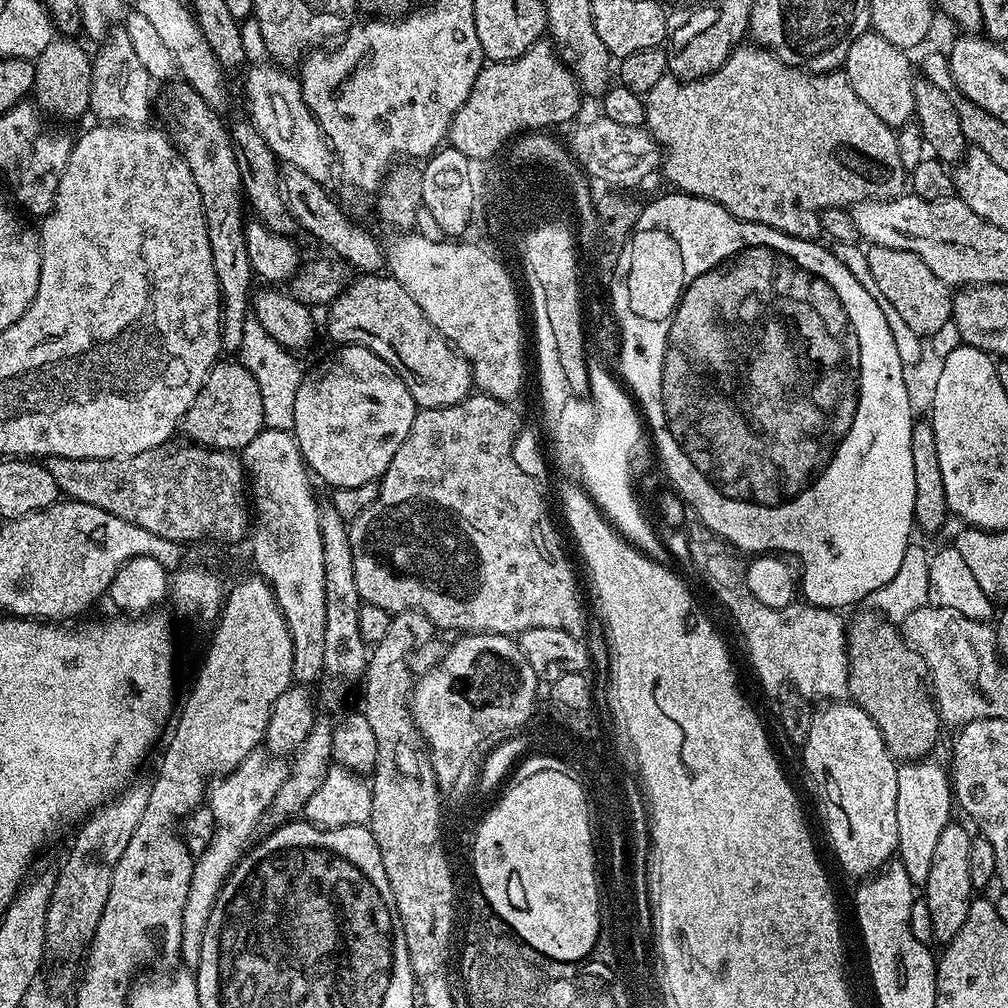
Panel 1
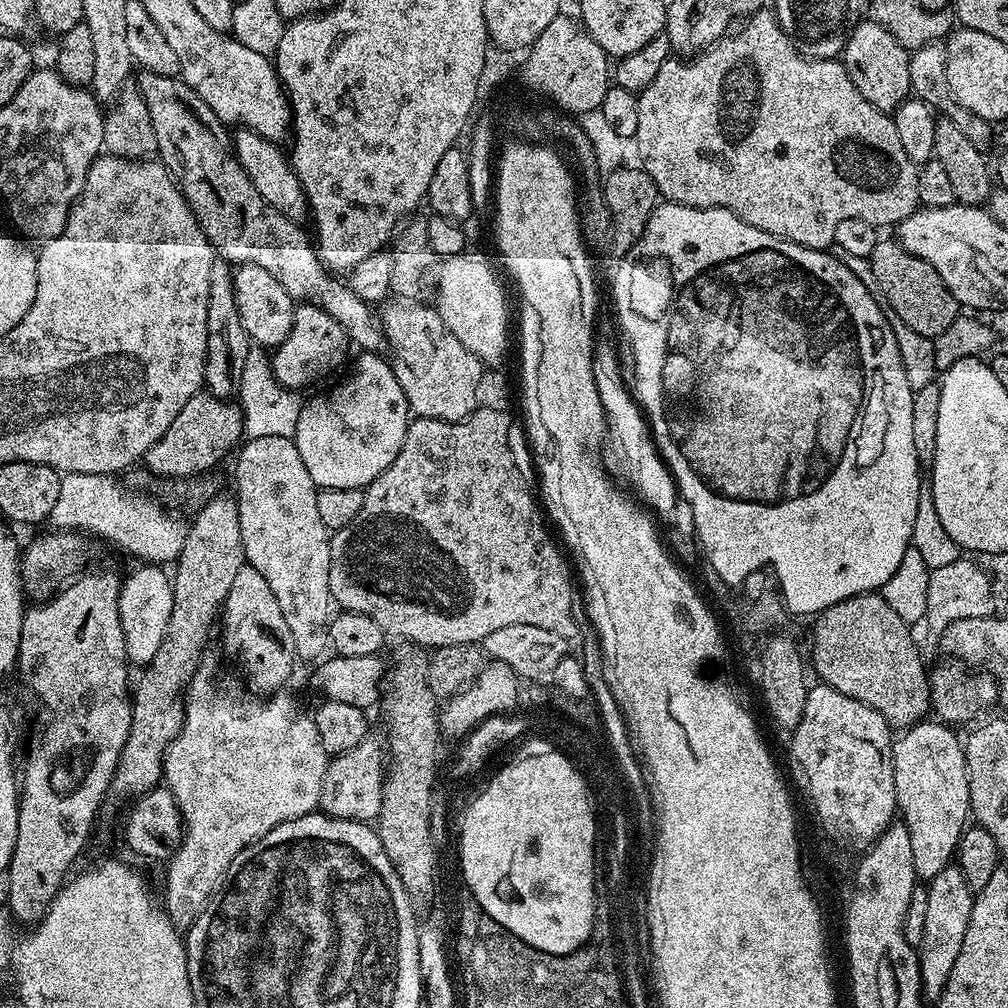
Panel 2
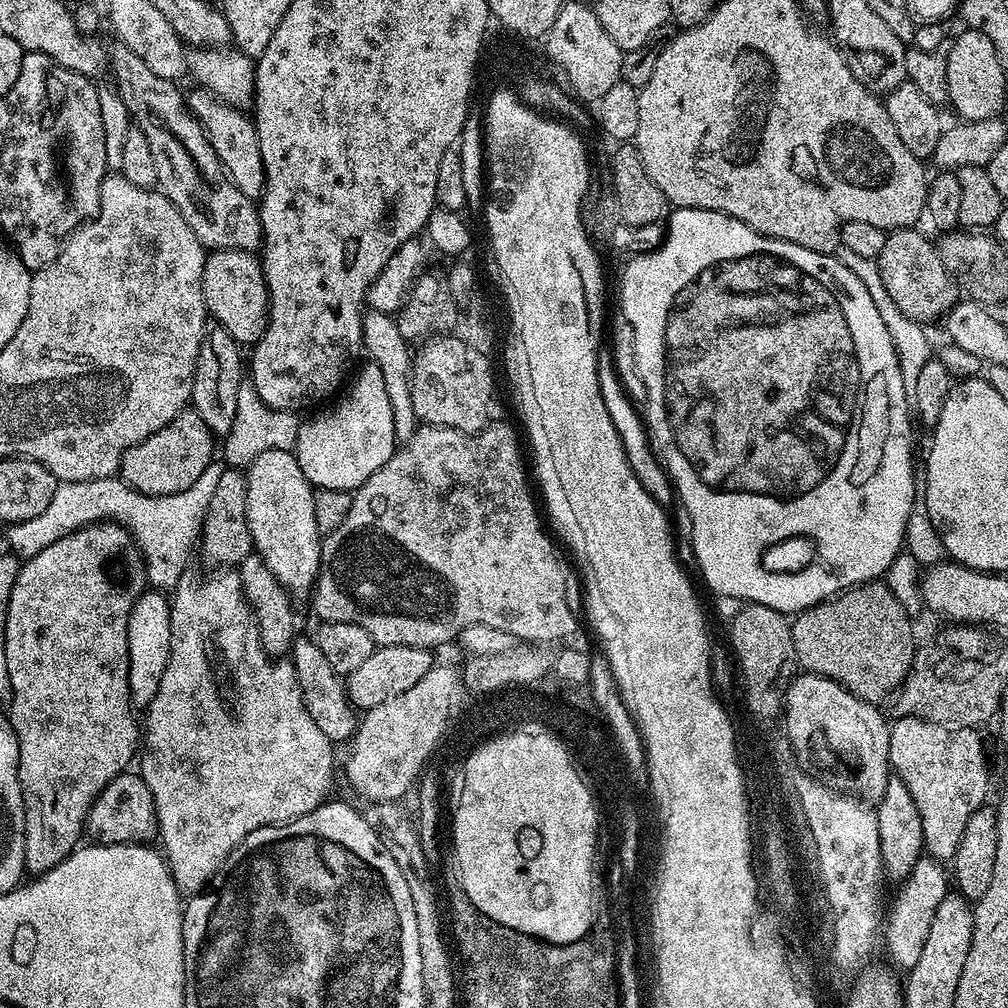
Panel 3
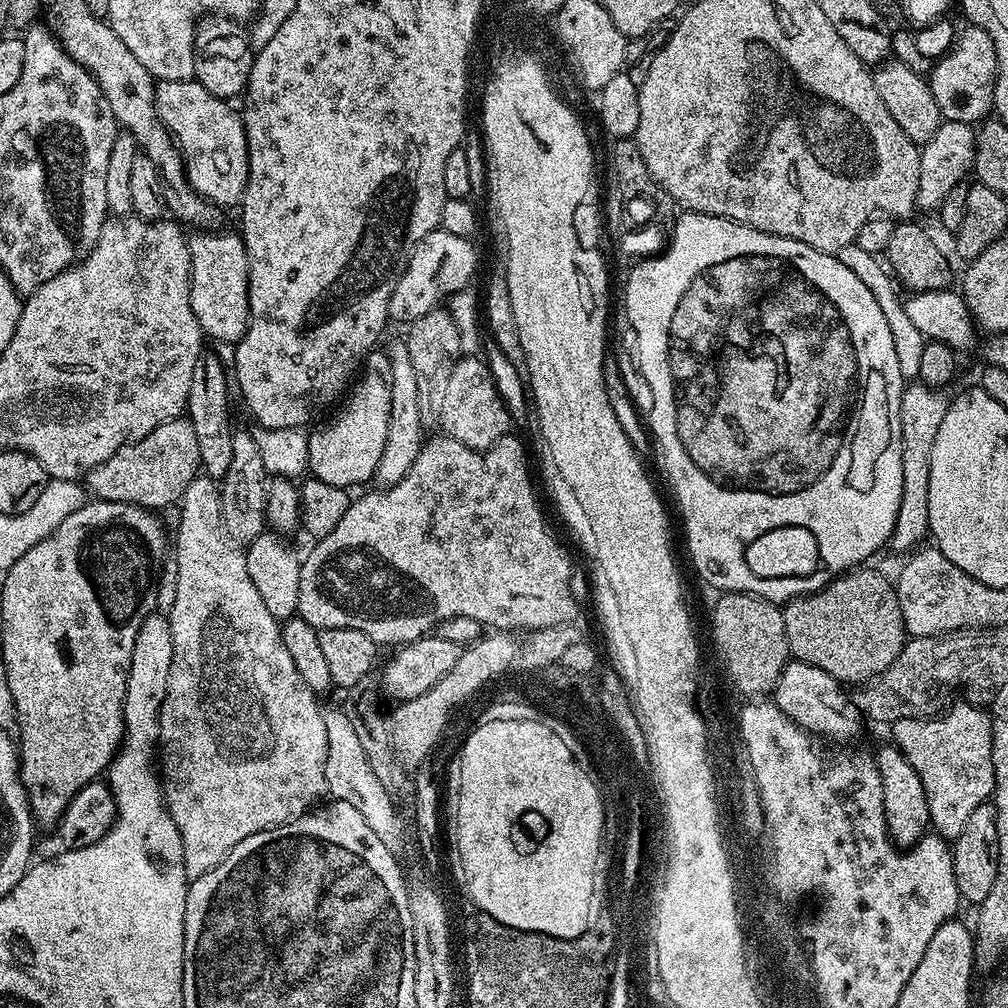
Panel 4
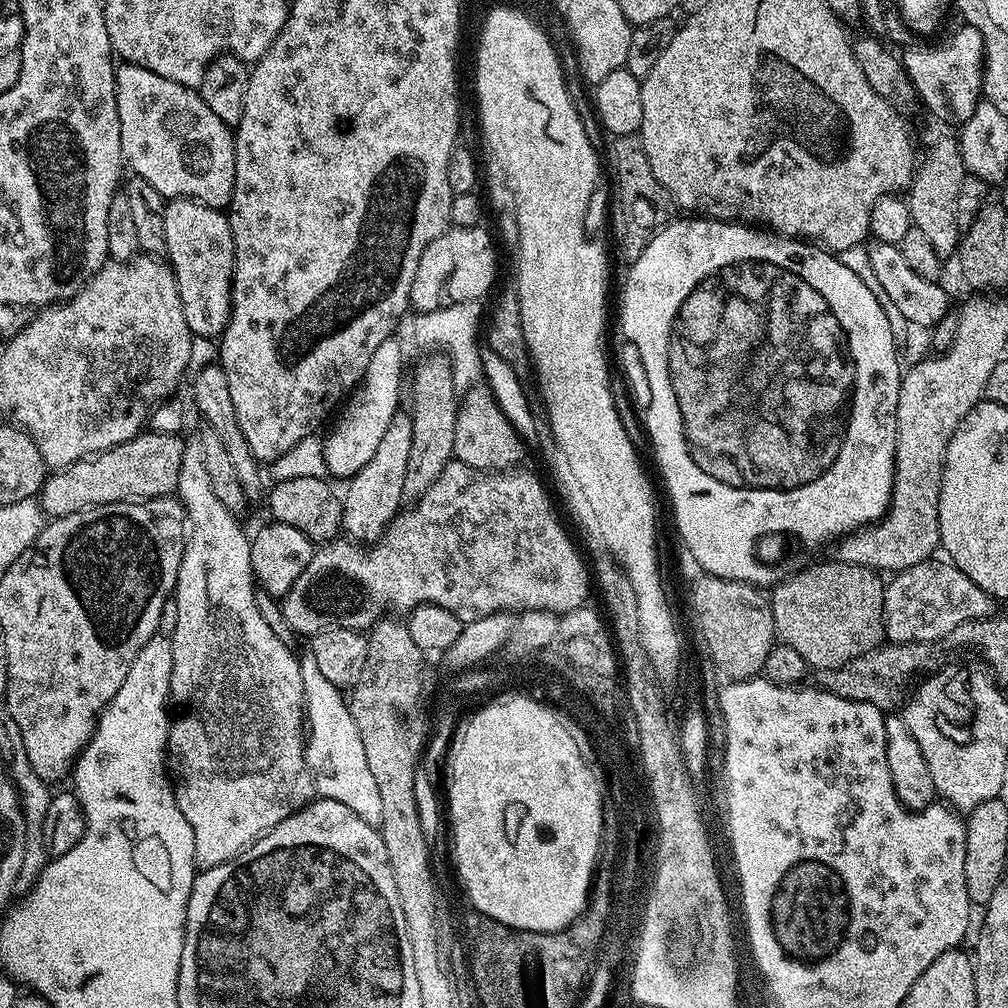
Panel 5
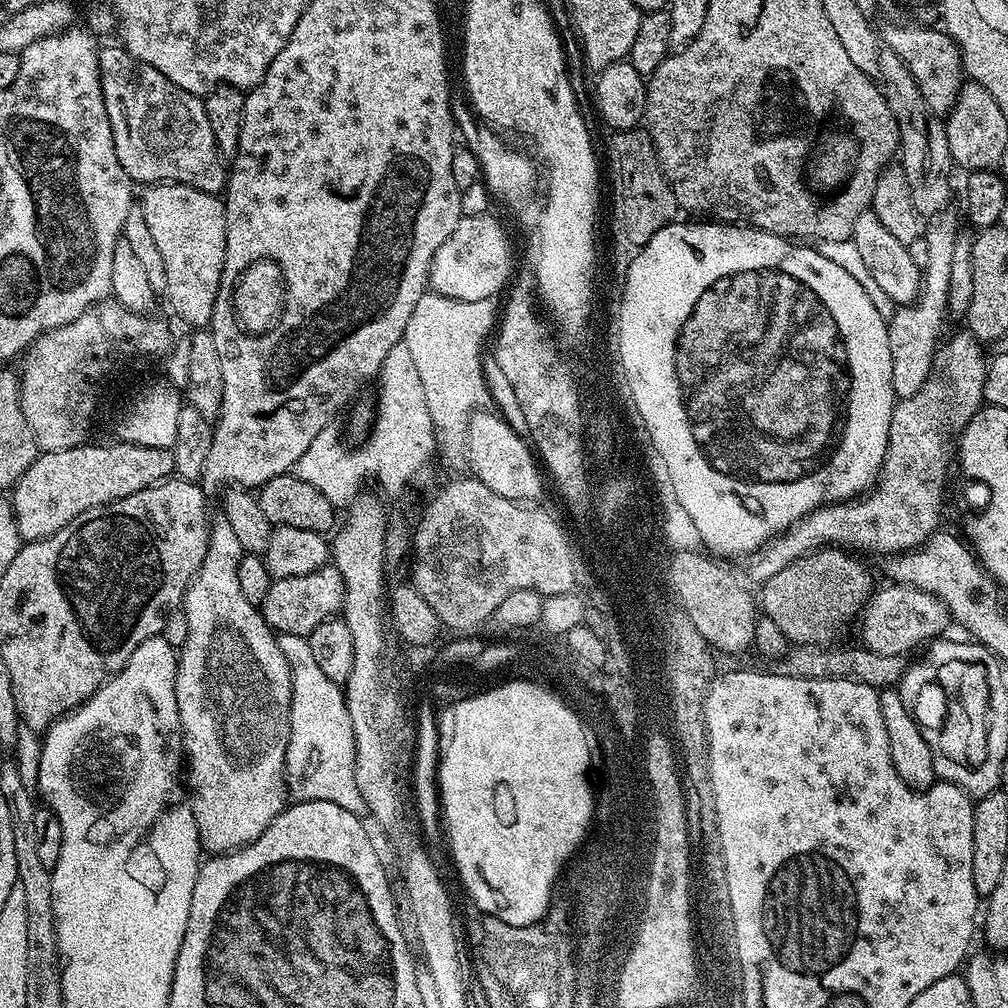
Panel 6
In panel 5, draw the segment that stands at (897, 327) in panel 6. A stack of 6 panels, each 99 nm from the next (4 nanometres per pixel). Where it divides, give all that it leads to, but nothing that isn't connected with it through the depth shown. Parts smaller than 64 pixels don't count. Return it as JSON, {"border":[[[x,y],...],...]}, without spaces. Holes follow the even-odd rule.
{"border":[[[944,136],[933,142],[932,149],[925,156],[923,153],[912,178],[912,186],[906,192],[913,228],[922,230],[922,234],[930,238],[930,246],[934,246],[934,250],[942,258],[955,257],[960,247],[962,233],[958,226],[956,203],[965,175],[959,143],[953,137],[951,140]]]}

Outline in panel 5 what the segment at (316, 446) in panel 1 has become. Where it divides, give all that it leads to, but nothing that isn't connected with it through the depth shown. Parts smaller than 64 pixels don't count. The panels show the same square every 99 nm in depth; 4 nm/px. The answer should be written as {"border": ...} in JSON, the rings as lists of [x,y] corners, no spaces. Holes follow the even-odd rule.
{"border":[[[395,335],[386,338],[386,342],[382,342],[382,346],[378,346],[378,350],[374,350],[374,354],[370,354],[370,362],[366,365],[366,374],[356,385],[351,395],[347,397],[343,407],[339,409],[341,412],[340,417],[336,420],[336,425],[329,430],[328,436],[323,437],[324,461],[328,467],[329,477],[350,478],[354,474],[358,474],[358,470],[362,470],[362,466],[366,466],[366,462],[370,462],[374,450],[378,450],[378,442],[382,442],[382,437],[386,435],[386,429],[390,426],[390,418],[396,412],[401,411],[400,387],[403,384],[405,387],[406,378],[404,382],[404,348],[398,340]]]}

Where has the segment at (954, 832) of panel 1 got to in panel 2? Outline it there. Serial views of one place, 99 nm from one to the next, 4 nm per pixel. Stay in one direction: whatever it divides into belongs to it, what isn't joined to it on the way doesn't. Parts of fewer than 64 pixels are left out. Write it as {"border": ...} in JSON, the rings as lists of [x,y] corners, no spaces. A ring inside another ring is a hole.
{"border":[[[959,866],[943,868],[933,880],[927,881],[926,926],[922,926],[922,942],[918,946],[920,957],[920,981],[922,982],[925,1001],[934,1002],[950,978],[950,969],[958,950],[962,950],[962,938],[966,938],[966,926],[970,926],[970,910],[974,893],[966,882]]]}

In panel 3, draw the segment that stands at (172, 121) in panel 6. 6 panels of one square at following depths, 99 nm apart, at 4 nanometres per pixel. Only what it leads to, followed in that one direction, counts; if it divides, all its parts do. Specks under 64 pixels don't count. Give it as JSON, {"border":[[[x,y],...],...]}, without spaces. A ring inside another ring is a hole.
{"border":[[[196,86],[193,89],[193,92],[189,91],[186,96],[188,110],[204,128],[204,133],[207,134],[213,150],[216,151],[221,164],[224,166],[224,171],[228,174],[228,179],[236,183],[238,190],[242,190],[242,194],[253,198],[259,197],[264,186],[264,167],[262,166],[262,154],[258,150],[258,134],[256,133],[255,123],[249,117],[247,120],[241,109],[230,106],[225,100],[220,100],[212,95],[207,88]]]}

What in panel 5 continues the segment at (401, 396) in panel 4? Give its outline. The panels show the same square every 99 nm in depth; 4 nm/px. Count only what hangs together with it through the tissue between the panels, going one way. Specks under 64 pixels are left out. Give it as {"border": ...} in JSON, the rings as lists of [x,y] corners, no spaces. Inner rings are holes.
{"border":[[[407,411],[396,412],[390,418],[390,426],[382,442],[378,442],[378,450],[370,457],[370,462],[358,470],[347,481],[348,489],[343,489],[344,526],[343,531],[356,542],[375,542],[379,540],[392,517],[401,511],[403,479],[406,478],[407,462],[410,457],[411,420]]]}

